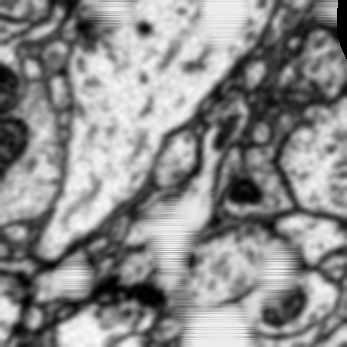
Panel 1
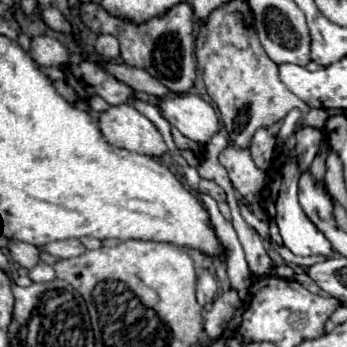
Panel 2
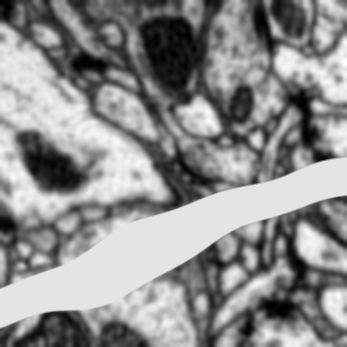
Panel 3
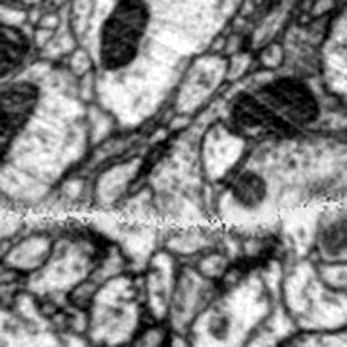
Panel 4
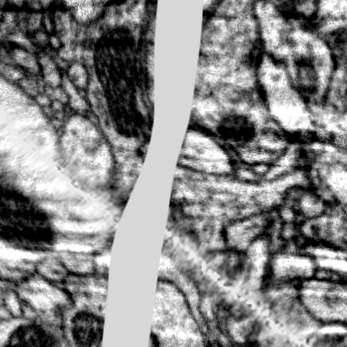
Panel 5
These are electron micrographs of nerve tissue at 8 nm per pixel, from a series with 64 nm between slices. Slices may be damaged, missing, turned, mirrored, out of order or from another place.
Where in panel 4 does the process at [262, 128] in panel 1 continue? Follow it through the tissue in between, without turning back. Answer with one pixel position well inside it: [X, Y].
[272, 57]

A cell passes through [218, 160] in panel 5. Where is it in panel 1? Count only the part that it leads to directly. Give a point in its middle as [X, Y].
[225, 124]

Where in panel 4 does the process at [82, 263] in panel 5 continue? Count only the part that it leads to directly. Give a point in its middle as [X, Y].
[86, 80]

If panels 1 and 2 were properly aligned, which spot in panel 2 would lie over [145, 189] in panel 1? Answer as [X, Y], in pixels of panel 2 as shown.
[168, 164]

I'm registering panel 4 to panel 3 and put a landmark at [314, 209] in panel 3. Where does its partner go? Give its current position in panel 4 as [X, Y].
[197, 270]

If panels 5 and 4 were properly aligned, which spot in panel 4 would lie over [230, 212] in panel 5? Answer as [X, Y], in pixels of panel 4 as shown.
[162, 195]

